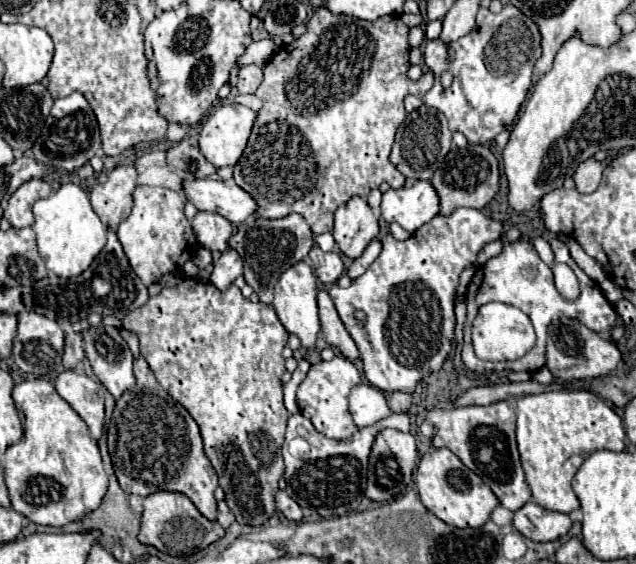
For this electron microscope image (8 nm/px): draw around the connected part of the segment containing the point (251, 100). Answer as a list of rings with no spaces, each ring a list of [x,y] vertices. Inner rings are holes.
[[[236,95],[236,99],[234,99],[236,103],[240,103],[240,105],[246,105],[246,107],[250,107],[252,111],[260,111],[260,107],[262,107],[262,101],[256,97],[256,95]]]

